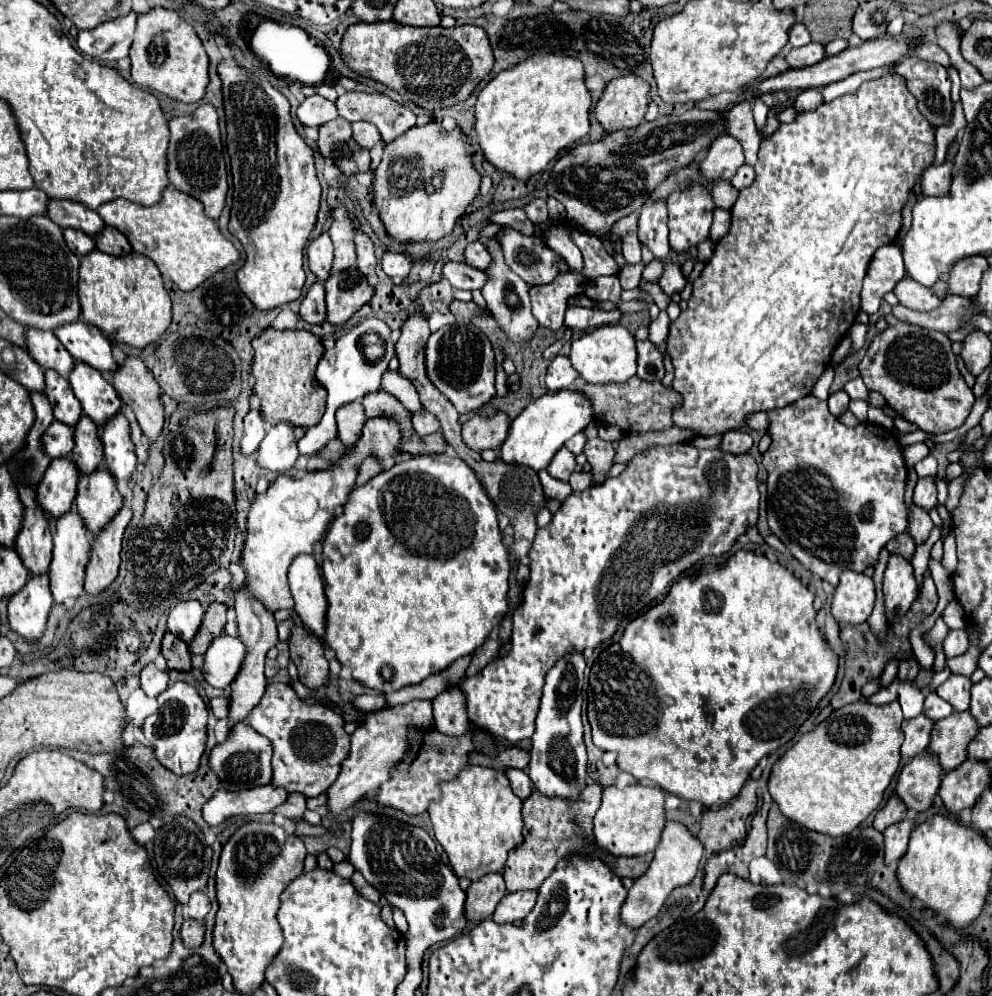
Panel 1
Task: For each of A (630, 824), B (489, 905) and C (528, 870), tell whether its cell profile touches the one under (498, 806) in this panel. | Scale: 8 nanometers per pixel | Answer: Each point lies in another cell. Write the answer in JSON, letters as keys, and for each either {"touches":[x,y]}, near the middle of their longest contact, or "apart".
{"A":"apart","B":{"touches":[487,874]},"C":{"touches":[522,836]}}

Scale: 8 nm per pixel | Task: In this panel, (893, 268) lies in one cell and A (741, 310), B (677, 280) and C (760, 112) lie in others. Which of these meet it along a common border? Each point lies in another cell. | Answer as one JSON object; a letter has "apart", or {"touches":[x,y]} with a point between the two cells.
{"A":{"touches":[867,270]},"B":"apart","C":"apart"}

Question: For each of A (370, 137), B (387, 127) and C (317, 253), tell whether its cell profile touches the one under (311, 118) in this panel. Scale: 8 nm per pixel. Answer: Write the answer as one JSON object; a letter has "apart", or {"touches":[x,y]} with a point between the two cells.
{"A":"apart","B":{"touches":[336,108]},"C":"apart"}

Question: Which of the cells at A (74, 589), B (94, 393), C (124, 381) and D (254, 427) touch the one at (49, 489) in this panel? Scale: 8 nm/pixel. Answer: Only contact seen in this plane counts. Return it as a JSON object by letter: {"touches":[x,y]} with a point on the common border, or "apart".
{"A":{"touches":[64,513]},"B":"apart","C":"apart","D":"apart"}

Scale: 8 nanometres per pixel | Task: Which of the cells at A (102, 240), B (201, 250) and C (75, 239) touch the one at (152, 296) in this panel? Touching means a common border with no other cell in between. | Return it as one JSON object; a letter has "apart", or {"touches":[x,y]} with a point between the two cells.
{"A":{"touches":[112,254]},"B":{"touches":[151,259]},"C":{"touches":[88,253]}}

